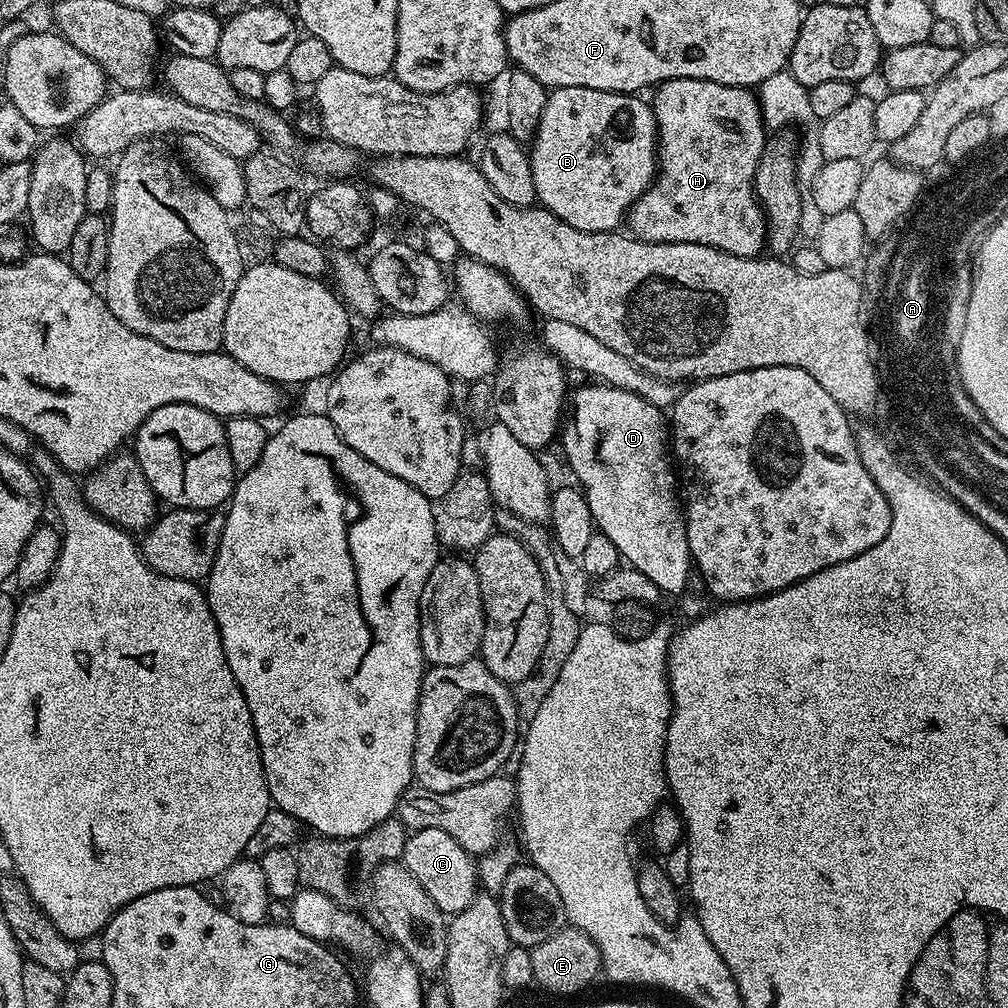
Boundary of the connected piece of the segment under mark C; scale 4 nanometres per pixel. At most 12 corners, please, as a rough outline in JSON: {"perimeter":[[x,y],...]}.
{"perimeter":[[418,830],[402,863],[445,914],[476,897],[477,861],[446,830]]}

